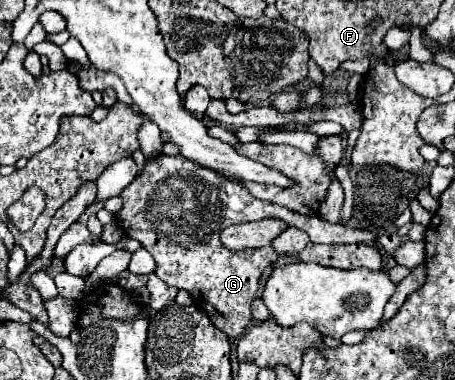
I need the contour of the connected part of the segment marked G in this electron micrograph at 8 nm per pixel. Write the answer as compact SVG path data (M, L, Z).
M159 154L145 162L141 174L123 188L123 208L115 214L117 224L125 236L135 238L157 260L155 274L175 288L183 288L191 294L193 302L207 312L211 322L223 330L229 338L241 336L251 320L249 304L259 290L261 272L275 264L273 248L247 248L229 250L223 246L219 234L241 222L255 222L263 218L281 218L289 226L305 230L311 242L321 244L349 244L349 242L375 242L375 234L363 232L353 226L329 224L321 216L303 216L299 212L277 206L269 200L259 200L249 194L237 182L221 180L209 168L197 168L181 156Z

